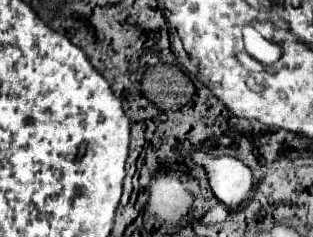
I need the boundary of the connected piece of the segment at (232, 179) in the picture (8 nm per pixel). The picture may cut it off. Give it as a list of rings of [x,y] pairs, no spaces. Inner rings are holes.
[[[193,149],[191,159],[205,169],[215,197],[227,207],[239,207],[249,197],[249,191],[253,189],[253,175],[239,159],[229,155],[213,157],[201,149]]]

